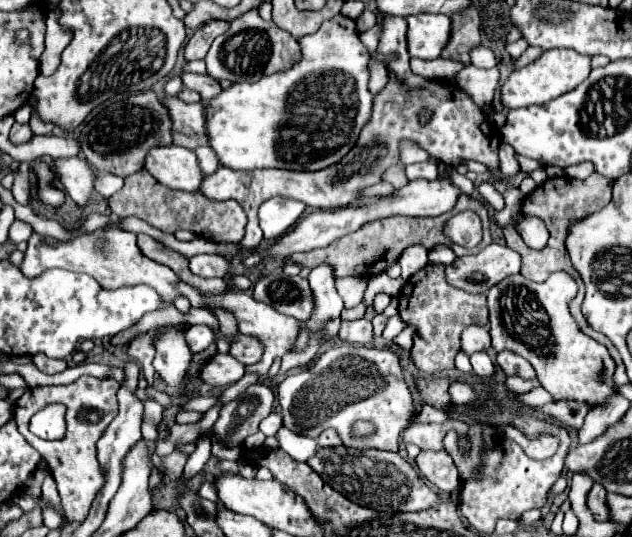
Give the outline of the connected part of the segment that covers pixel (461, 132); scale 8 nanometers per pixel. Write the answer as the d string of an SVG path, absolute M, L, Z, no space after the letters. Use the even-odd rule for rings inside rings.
M384 16L382 20L382 38L378 52L388 56L388 84L374 96L374 106L370 120L362 128L354 148L336 164L316 170L316 172L298 172L298 170L280 170L280 168L264 168L264 170L232 170L220 168L216 174L206 176L202 182L202 194L214 200L236 200L244 212L248 214L248 226L244 238L236 244L238 248L256 248L262 242L262 230L258 226L256 212L262 202L272 196L300 200L306 206L320 210L336 210L354 204L362 198L362 190L366 186L378 184L382 174L400 160L400 142L412 140L420 144L426 152L430 152L436 160L458 166L464 160L476 160L490 168L498 166L498 146L500 134L486 118L484 110L454 82L444 80L428 80L424 76L416 76L410 66L408 42L406 42L406 20L398 16ZM430 108L434 112L432 120L422 126L418 124L418 112Z

